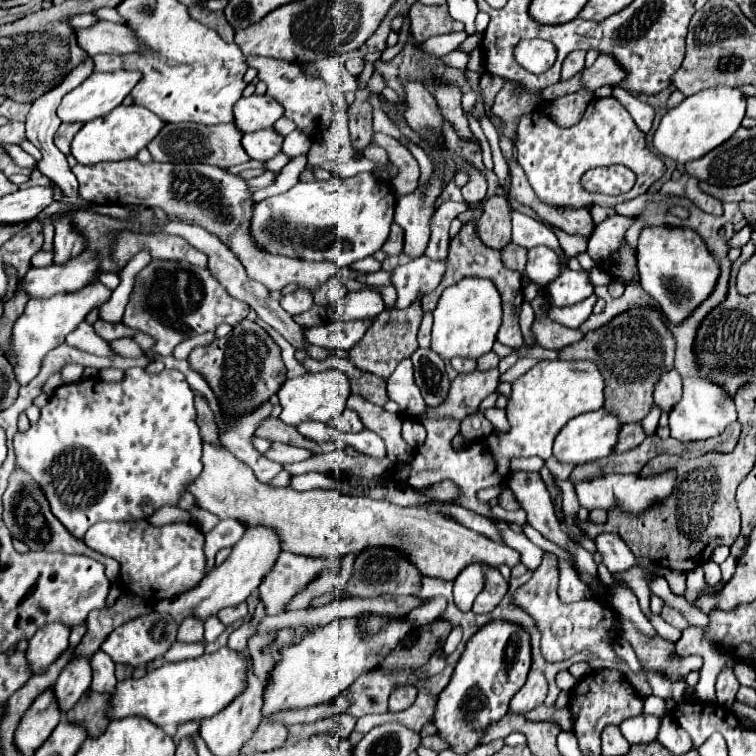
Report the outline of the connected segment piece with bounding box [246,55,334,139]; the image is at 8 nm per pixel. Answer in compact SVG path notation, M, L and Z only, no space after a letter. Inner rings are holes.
M248 55L246 63L250 67L258 69L258 77L262 81L266 81L266 85L270 87L268 93L284 105L284 109L286 109L284 115L288 119L292 119L298 129L306 131L306 135L314 136L310 138L319 138L323 131L330 126L334 109L327 96L326 83L322 79L310 79L304 73L300 73L296 63L288 63L288 61L280 61L280 59L272 59L272 57L252 57L252 55Z

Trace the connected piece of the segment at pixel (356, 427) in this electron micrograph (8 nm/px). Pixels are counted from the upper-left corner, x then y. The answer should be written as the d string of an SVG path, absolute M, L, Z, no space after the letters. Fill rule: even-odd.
M344 409L344 413L338 419L332 419L330 425L336 427L338 431L344 431L344 433L358 433L358 431L364 429L360 417L350 409Z

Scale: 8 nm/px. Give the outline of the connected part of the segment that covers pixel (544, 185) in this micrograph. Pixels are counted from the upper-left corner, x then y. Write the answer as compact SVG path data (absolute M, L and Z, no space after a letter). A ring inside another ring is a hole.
M594 97L580 119L578 125L564 129L558 127L546 113L532 111L524 113L518 119L516 129L516 161L524 169L534 193L548 205L556 207L588 207L588 205L606 205L628 201L648 191L648 187L664 175L664 161L656 157L644 141L642 131L636 127L630 113L614 97ZM604 165L624 165L636 175L634 187L622 197L606 197L588 193L580 179L588 169Z

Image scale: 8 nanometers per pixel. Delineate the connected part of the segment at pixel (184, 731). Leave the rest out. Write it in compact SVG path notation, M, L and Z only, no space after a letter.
M188 721L186 723L178 725L177 731L173 736L175 744L178 744L182 738L190 734L198 733L199 729L200 729L200 724L193 721Z

